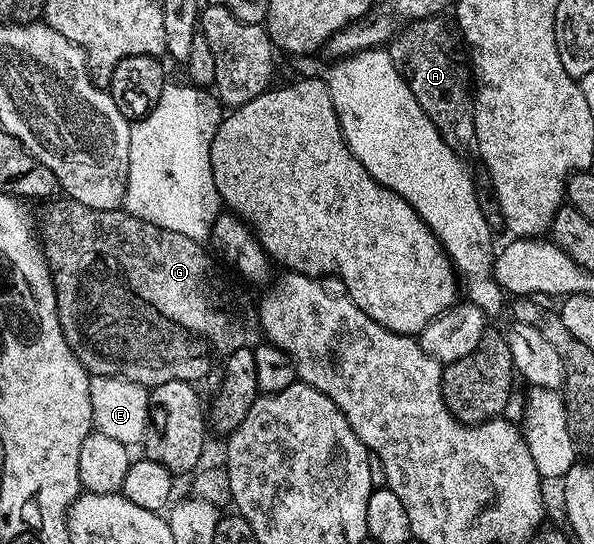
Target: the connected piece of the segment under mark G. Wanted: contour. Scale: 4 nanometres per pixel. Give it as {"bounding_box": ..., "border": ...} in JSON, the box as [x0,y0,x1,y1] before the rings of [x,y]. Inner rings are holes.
{"bounding_box":[37,198,264,390],"border":[[[59,198],[51,203],[46,205],[48,208],[44,210],[43,216],[41,212],[37,231],[53,278],[57,314],[61,322],[61,330],[65,334],[65,342],[71,347],[73,354],[77,354],[80,362],[87,367],[91,376],[116,376],[122,380],[137,382],[148,390],[161,386],[165,382],[178,380],[196,382],[206,374],[215,361],[226,361],[228,356],[232,356],[234,352],[242,348],[254,349],[255,345],[264,339],[263,327],[259,325],[259,310],[256,301],[250,300],[229,277],[219,273],[220,265],[216,257],[210,251],[207,253],[200,241],[185,238],[185,234],[173,234],[173,230],[165,230],[161,226],[153,226],[141,218],[130,216],[125,210],[114,212],[93,210],[89,206],[81,206],[81,202],[66,198]]]}

